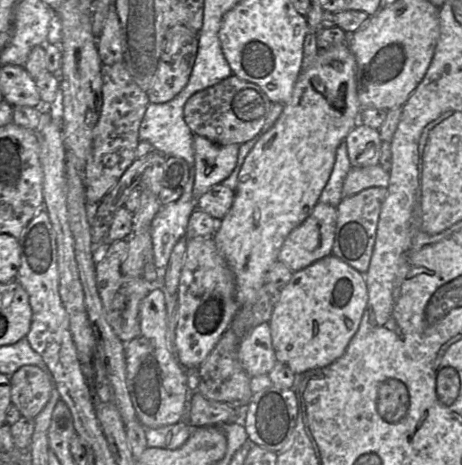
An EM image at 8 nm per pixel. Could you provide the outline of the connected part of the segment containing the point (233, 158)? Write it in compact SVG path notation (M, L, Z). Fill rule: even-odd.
M193 135L195 200L230 176L237 164L239 146L221 146L202 136Z

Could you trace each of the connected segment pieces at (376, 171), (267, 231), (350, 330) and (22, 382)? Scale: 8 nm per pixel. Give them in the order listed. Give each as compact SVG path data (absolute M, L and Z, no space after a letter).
M379 164L356 168L351 167L342 187L342 198L347 198L370 187L385 187L389 185L390 173Z
M343 42L328 49L318 49L316 59L310 68L306 71L300 72L291 98L284 104L283 111L277 121L267 132L262 134L255 146L247 154L237 178L233 203L227 214L219 222L218 228L212 236L219 253L223 256L234 274L236 284L235 300L240 308L255 302L260 289L265 284L265 274L274 262L278 261L278 254L286 237L292 230L306 220L306 218L312 213L315 205L319 202L320 194L330 177L335 163L337 147L345 140L347 134L359 123L361 110L362 106L359 102L357 93L356 61L348 47L348 44Z
M330 254L318 261L315 261L306 268L294 272L290 281L281 289L279 299L273 308L271 319L268 322L271 331L272 346L275 351L277 362L286 364L295 374L303 373L314 368L325 367L339 359L346 351L350 341L356 334L364 311L368 303L368 290L363 274L346 264L333 254Z
M26 365L10 377L11 403L17 407L21 416L35 419L47 405L55 387L52 374L37 366Z

